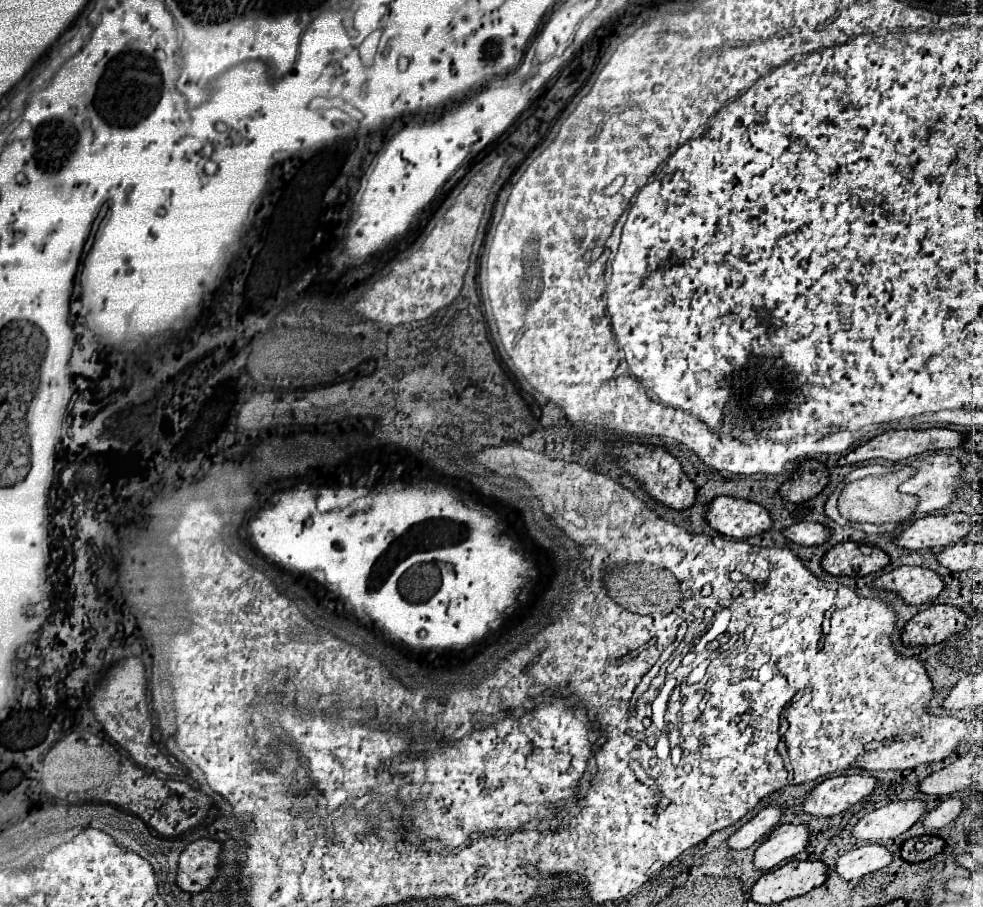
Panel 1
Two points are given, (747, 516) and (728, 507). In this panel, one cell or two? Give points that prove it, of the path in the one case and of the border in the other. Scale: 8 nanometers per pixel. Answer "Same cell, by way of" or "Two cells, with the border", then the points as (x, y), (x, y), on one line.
Same cell, by way of (741, 504)

